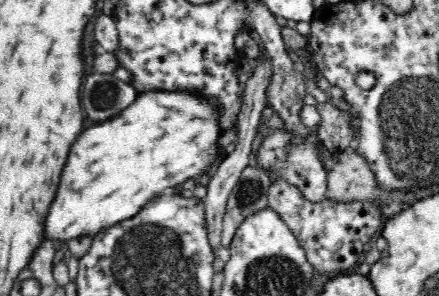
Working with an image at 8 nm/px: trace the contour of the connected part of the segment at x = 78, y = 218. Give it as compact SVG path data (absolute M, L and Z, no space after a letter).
M155 91L140 94L134 103L120 111L114 119L82 131L68 153L68 163L62 169L56 197L44 219L46 241L58 240L67 244L71 240L95 236L107 227L131 219L151 200L182 184L188 177L199 180L202 173L218 156L216 139L220 137L216 124L218 108L210 100L188 92Z

